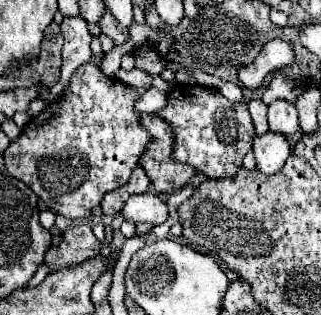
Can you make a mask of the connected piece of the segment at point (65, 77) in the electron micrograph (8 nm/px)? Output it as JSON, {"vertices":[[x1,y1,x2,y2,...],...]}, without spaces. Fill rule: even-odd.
{"vertices":[[65,18,63,24,61,24,61,32,63,32,63,36,65,36,61,78,59,78,59,84,55,84,53,88,45,88,45,98,41,99,46,100,48,103,54,102,57,99,57,96,63,92,63,86,69,82,69,78,73,76,73,72,75,72,81,64,85,64,85,62,89,62,89,60,93,58,93,54,91,54,91,34,89,34,89,30,87,30,87,22,85,22,83,18]]}

